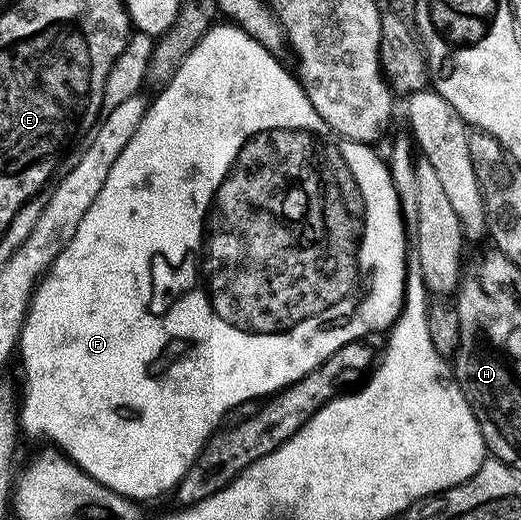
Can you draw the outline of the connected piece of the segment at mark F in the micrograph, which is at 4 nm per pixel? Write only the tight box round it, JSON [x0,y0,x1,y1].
[17,24,409,500]

